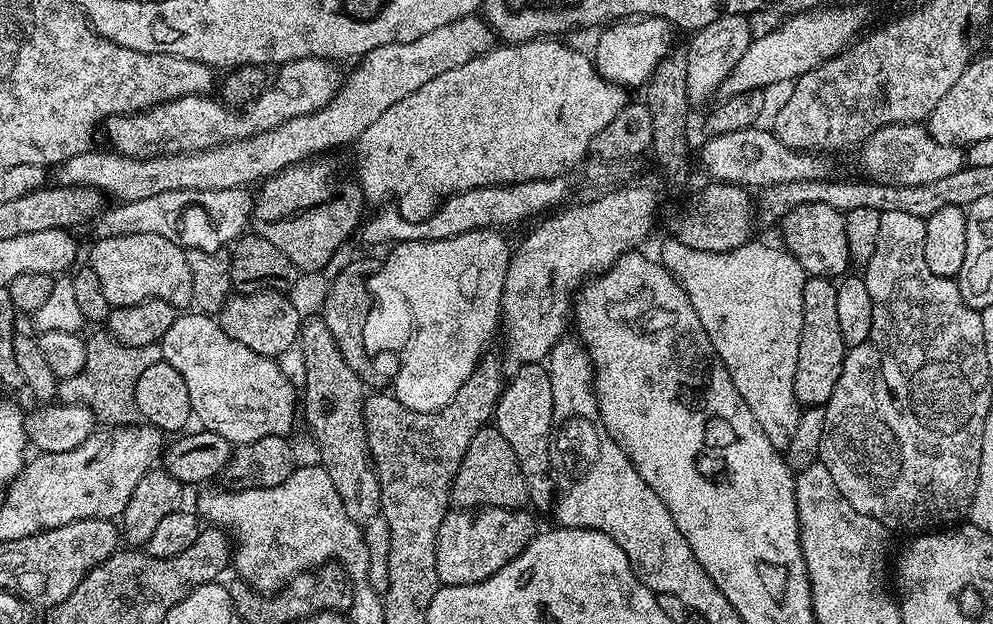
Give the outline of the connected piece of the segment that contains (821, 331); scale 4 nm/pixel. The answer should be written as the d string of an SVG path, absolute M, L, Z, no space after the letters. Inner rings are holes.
M808 276L802 290L802 338L800 339L798 370L794 376L794 394L804 406L827 404L838 378L842 374L846 349L842 329L838 327L838 294L836 284L826 276Z

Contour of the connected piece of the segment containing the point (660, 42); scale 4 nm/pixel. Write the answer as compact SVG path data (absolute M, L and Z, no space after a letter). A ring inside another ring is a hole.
M656 16L628 18L623 22L609 23L596 40L594 63L597 71L604 79L610 79L611 82L630 90L646 85L655 73L655 68L673 47L671 31L673 29L668 21L660 20Z

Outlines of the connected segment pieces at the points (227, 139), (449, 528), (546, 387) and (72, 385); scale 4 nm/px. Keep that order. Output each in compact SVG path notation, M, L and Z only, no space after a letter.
M291 60L288 64L279 65L276 81L269 83L261 92L260 97L253 104L243 110L229 110L223 103L204 96L180 96L176 100L169 100L163 104L155 104L144 112L137 112L131 116L113 116L107 121L108 140L113 149L121 156L129 158L147 158L150 156L180 156L184 152L201 152L207 148L217 148L219 144L230 144L233 140L247 140L250 136L257 136L260 132L274 130L284 120L308 116L322 106L331 102L332 96L342 83L341 73L336 73L327 60Z
M484 508L483 510L449 510L445 512L442 522L438 526L436 535L436 579L441 585L446 584L473 584L482 582L502 566L509 564L528 545L536 535L536 520L528 510L513 510L510 508Z
M543 363L521 364L513 372L516 373L507 377L504 391L500 393L500 401L496 403L494 426L514 452L514 458L528 487L531 507L551 509L554 504L554 476L552 484L548 463L551 460L553 463L554 460L550 451L554 390L550 390L550 374Z
M96 330L96 338L90 343L90 352L86 352L83 370L77 375L63 377L57 383L57 399L61 403L76 404L76 398L90 398L88 394L108 394L108 412L116 418L124 416L124 396L126 412L130 410L130 384L138 380L150 368L162 362L159 344L149 346L126 346L114 339L111 333Z

